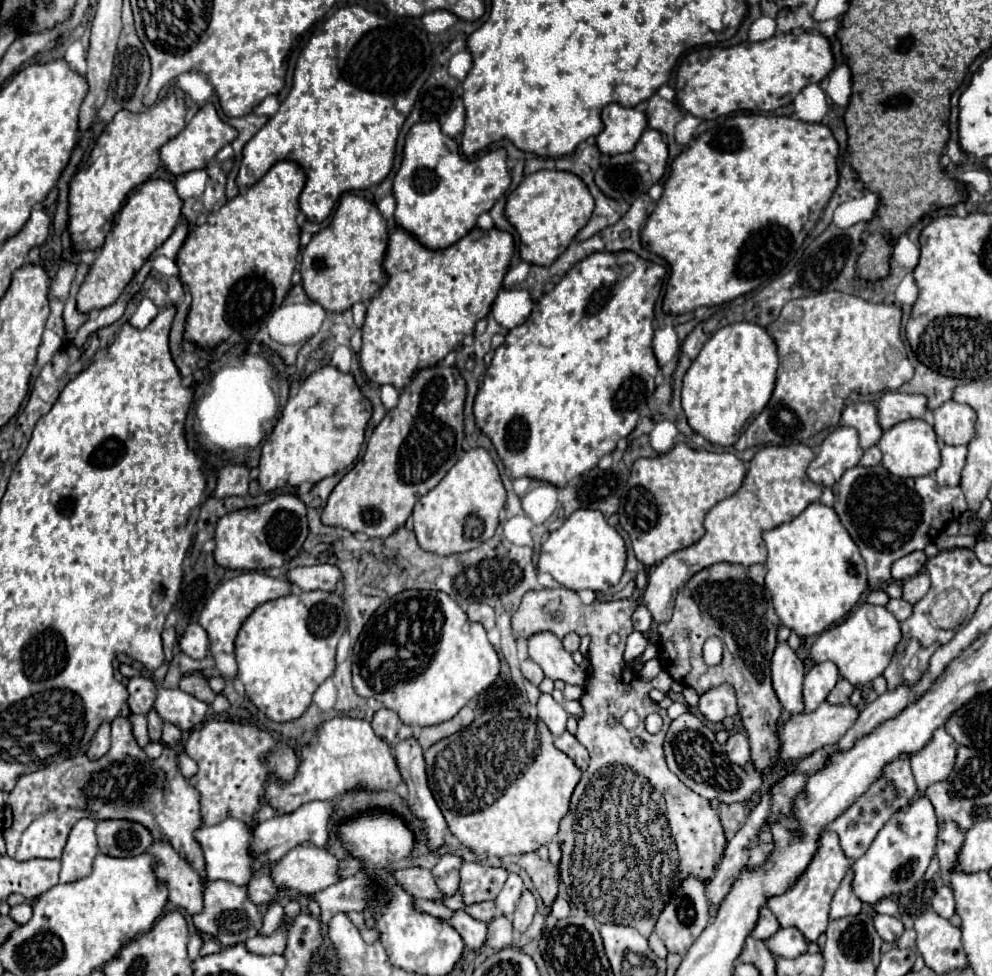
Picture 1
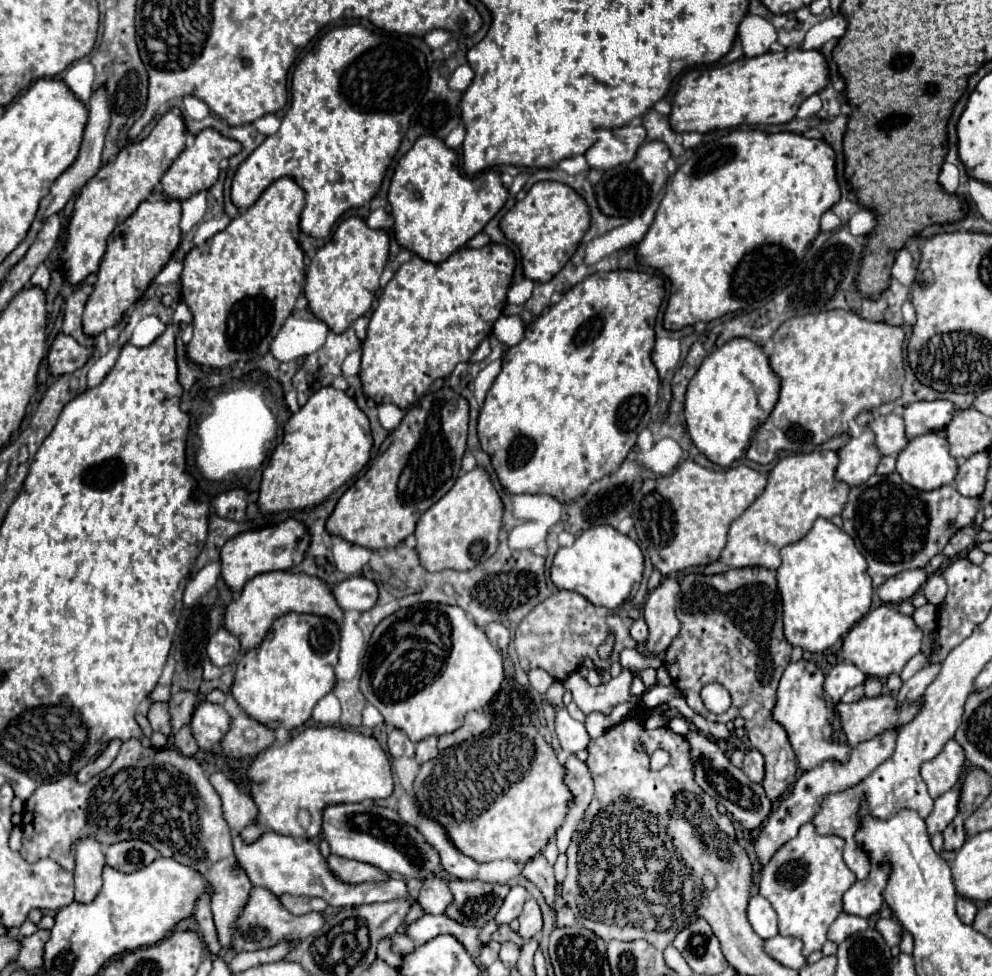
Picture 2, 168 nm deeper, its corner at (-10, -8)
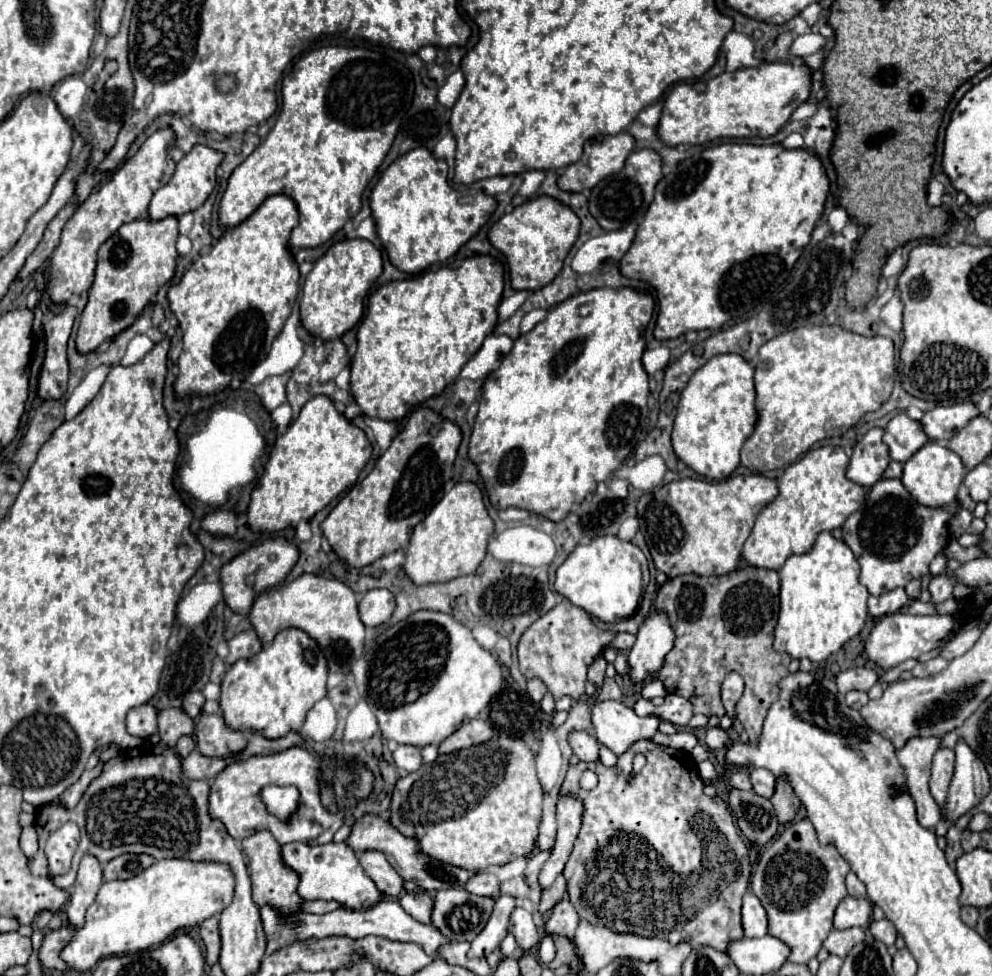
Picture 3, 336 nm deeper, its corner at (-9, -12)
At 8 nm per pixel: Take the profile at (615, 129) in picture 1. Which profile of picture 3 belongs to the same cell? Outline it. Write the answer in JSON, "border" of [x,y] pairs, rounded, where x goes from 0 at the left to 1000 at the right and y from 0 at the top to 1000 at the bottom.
{"border":[[[625,135],[621,139],[607,139],[607,141],[597,141],[589,148],[589,158],[581,168],[575,168],[571,176],[565,180],[563,191],[567,195],[577,195],[577,197],[587,197],[589,193],[599,193],[607,182],[613,178],[625,176],[627,168],[631,166],[631,160],[639,154],[639,141],[633,135]]]}

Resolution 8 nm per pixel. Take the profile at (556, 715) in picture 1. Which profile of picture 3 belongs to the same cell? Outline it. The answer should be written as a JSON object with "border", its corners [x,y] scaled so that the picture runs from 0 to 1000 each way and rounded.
{"border":[[[577,748],[573,752],[573,760],[577,770],[587,779],[587,781],[597,781],[603,777],[603,758],[593,752],[593,750],[585,750],[585,748]]]}

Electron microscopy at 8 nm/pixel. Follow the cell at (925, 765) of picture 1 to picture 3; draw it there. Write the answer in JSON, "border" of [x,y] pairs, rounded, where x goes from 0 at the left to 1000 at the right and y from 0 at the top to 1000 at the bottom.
{"border":[[[948,766],[942,773],[940,795],[938,795],[938,814],[942,816],[946,826],[950,826],[954,820],[954,811],[956,811],[960,793],[962,793],[962,768]]]}

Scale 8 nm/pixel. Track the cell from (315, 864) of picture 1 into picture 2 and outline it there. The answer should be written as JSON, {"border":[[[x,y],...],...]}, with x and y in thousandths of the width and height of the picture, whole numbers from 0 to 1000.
{"border":[[[334,875],[330,879],[332,883],[332,889],[350,906],[364,906],[364,904],[384,904],[384,902],[390,902],[390,893],[382,891],[380,887],[376,885],[370,885],[370,883],[362,883],[362,881],[350,881],[350,879],[344,879],[344,877],[338,877]]]}

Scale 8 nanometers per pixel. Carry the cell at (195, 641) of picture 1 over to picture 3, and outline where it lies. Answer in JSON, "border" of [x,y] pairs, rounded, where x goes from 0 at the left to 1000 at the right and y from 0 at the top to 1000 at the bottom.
{"border":[[[254,645],[242,648],[234,656],[230,656],[230,672],[226,678],[232,682],[242,674],[252,674],[252,672],[260,670],[262,666],[264,666],[264,658],[260,656],[260,652]]]}

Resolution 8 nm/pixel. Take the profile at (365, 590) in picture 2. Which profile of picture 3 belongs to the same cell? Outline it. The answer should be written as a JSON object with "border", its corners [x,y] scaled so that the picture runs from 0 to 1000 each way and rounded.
{"border":[[[377,602],[365,609],[361,619],[361,629],[367,641],[381,641],[393,633],[397,627],[397,611],[387,602]]]}

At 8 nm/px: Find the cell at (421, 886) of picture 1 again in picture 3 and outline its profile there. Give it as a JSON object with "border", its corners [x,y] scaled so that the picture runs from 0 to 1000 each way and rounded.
{"border":[[[292,863],[284,867],[284,881],[288,887],[302,898],[300,916],[306,922],[337,922],[353,932],[369,932],[381,922],[385,922],[385,914],[381,914],[379,906],[365,893],[359,875],[349,865],[327,865],[327,867],[310,867],[304,863]]]}

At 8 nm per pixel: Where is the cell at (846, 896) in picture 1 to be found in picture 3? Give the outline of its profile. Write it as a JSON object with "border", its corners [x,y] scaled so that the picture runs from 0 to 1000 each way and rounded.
{"border":[[[853,951],[853,953],[839,953],[835,957],[835,961],[831,963],[831,971],[837,975],[837,977],[843,977],[847,982],[851,982],[857,971],[865,965],[871,963],[871,951]]]}

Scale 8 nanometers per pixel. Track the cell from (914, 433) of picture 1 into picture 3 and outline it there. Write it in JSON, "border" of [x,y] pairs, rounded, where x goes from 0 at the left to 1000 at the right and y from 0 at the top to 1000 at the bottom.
{"border":[[[933,453],[917,471],[911,473],[909,496],[921,508],[923,514],[933,518],[956,518],[964,512],[966,500],[972,492],[974,480],[966,465],[958,463],[956,459],[948,457],[946,453]]]}

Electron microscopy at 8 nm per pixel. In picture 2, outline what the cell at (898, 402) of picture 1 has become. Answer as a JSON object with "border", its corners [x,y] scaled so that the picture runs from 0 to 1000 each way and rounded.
{"border":[[[941,410],[941,412],[922,412],[912,418],[912,443],[914,449],[922,449],[934,443],[951,441],[963,424],[963,414],[957,410]]]}

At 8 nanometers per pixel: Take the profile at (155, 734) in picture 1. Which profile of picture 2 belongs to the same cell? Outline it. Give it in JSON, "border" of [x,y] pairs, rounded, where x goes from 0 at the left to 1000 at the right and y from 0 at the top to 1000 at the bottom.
{"border":[[[191,707],[178,709],[176,713],[172,713],[170,717],[170,732],[172,732],[172,744],[174,744],[174,752],[193,740],[193,734],[197,730],[197,721],[199,721],[199,713]]]}

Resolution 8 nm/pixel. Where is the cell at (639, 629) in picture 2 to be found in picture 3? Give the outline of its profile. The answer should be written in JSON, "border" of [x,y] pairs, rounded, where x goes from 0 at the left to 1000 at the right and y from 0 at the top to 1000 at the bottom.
{"border":[[[625,648],[621,654],[619,654],[619,658],[617,658],[617,664],[623,664],[623,666],[635,666],[637,662],[639,662],[639,656],[641,656],[641,652],[639,650],[635,650],[635,648]]]}

